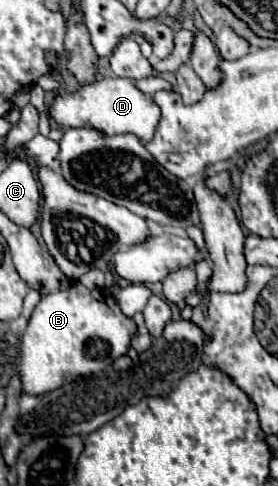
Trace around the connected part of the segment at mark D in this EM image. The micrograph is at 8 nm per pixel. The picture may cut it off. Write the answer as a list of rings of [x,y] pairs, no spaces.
[[[102,77],[92,83],[80,85],[72,93],[66,93],[66,95],[56,93],[46,113],[64,129],[92,125],[94,129],[100,129],[102,133],[108,133],[108,135],[134,133],[144,141],[152,137],[160,119],[160,109],[154,105],[154,101],[148,95],[140,93],[130,79],[122,79],[122,77]]]

